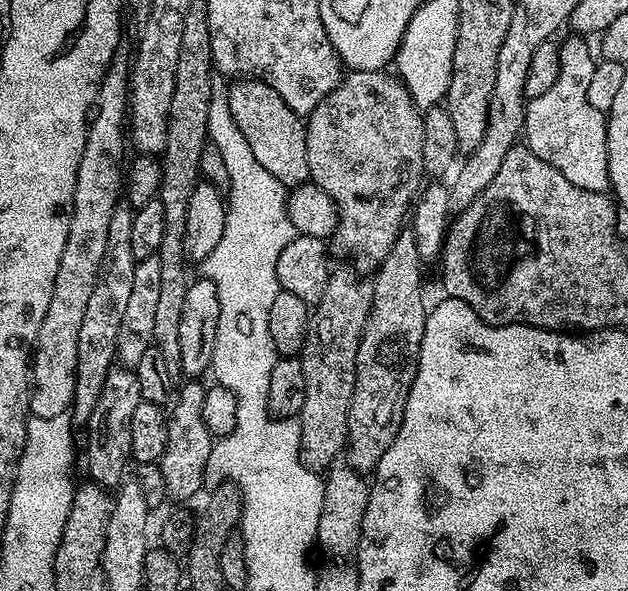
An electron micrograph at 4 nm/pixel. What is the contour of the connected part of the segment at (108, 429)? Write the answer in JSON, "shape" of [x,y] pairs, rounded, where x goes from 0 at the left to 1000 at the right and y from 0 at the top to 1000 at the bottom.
{"shape":[[[180,618],[162,650],[162,663],[156,663],[156,684],[150,684],[150,697],[143,697],[140,706],[140,750],[131,755],[131,775],[140,780],[139,807],[154,822],[185,826],[199,807],[197,794],[202,788],[205,794],[210,773],[207,711],[213,704],[213,690],[220,690],[225,677],[223,651],[215,631],[197,618]]]}

